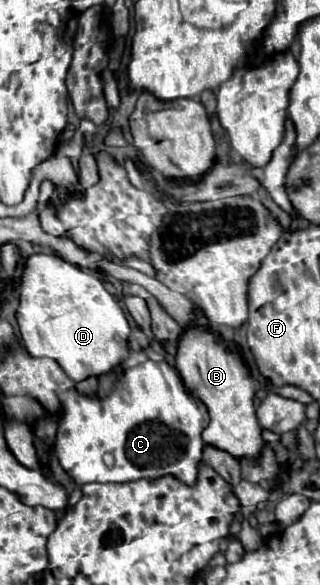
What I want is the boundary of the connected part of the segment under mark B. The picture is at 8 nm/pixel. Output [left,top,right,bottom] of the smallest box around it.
[176,331,266,459]

